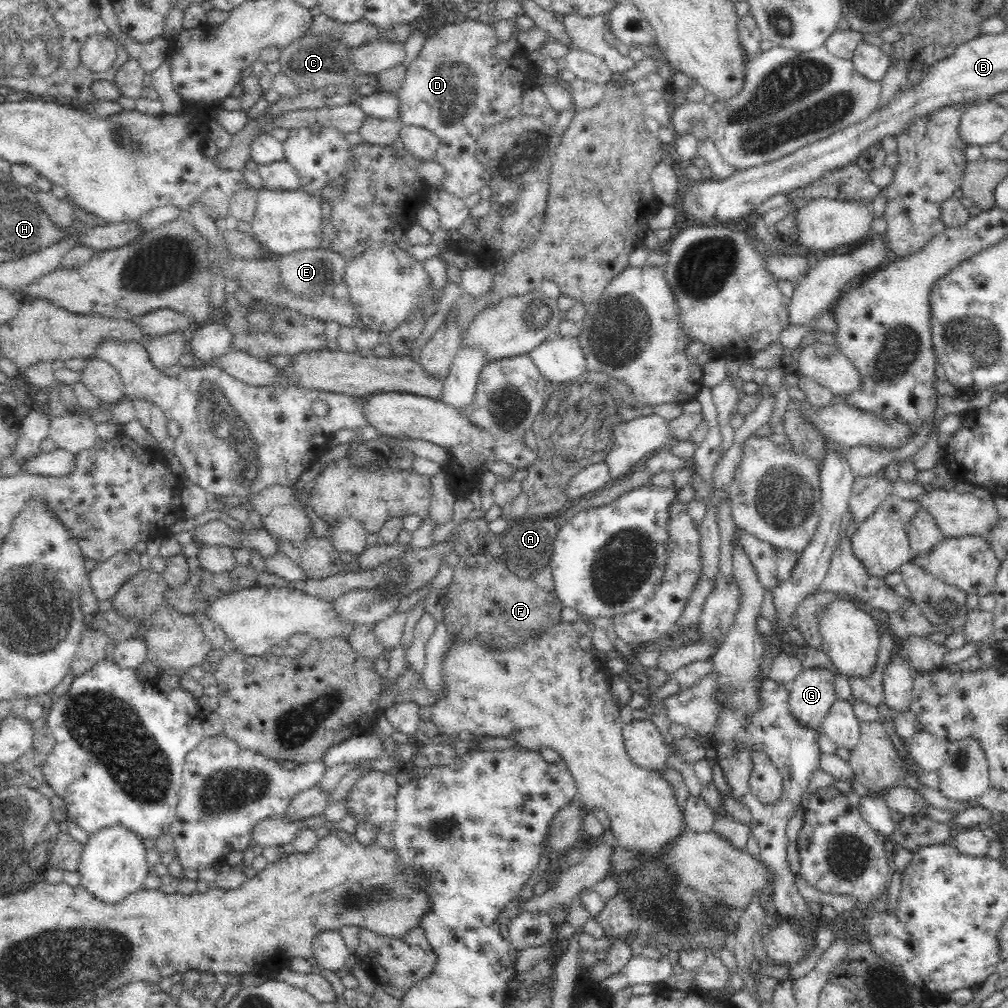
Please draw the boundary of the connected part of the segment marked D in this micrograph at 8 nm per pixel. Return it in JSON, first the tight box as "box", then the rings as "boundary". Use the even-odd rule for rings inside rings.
{"box":[393,18,537,200],"boundary":[[[466,18],[459,23],[444,25],[431,38],[425,40],[420,52],[406,67],[402,88],[393,91],[400,99],[401,112],[398,121],[407,126],[428,128],[438,136],[439,148],[435,160],[446,171],[442,190],[462,200],[479,194],[491,180],[489,170],[480,164],[476,157],[477,141],[481,134],[504,120],[514,119],[523,114],[522,98],[534,85],[537,75],[535,64],[529,60],[526,50],[519,49],[508,58],[496,57],[494,52],[500,43],[502,40],[498,37],[496,28],[492,23],[486,23],[484,18]]]}

